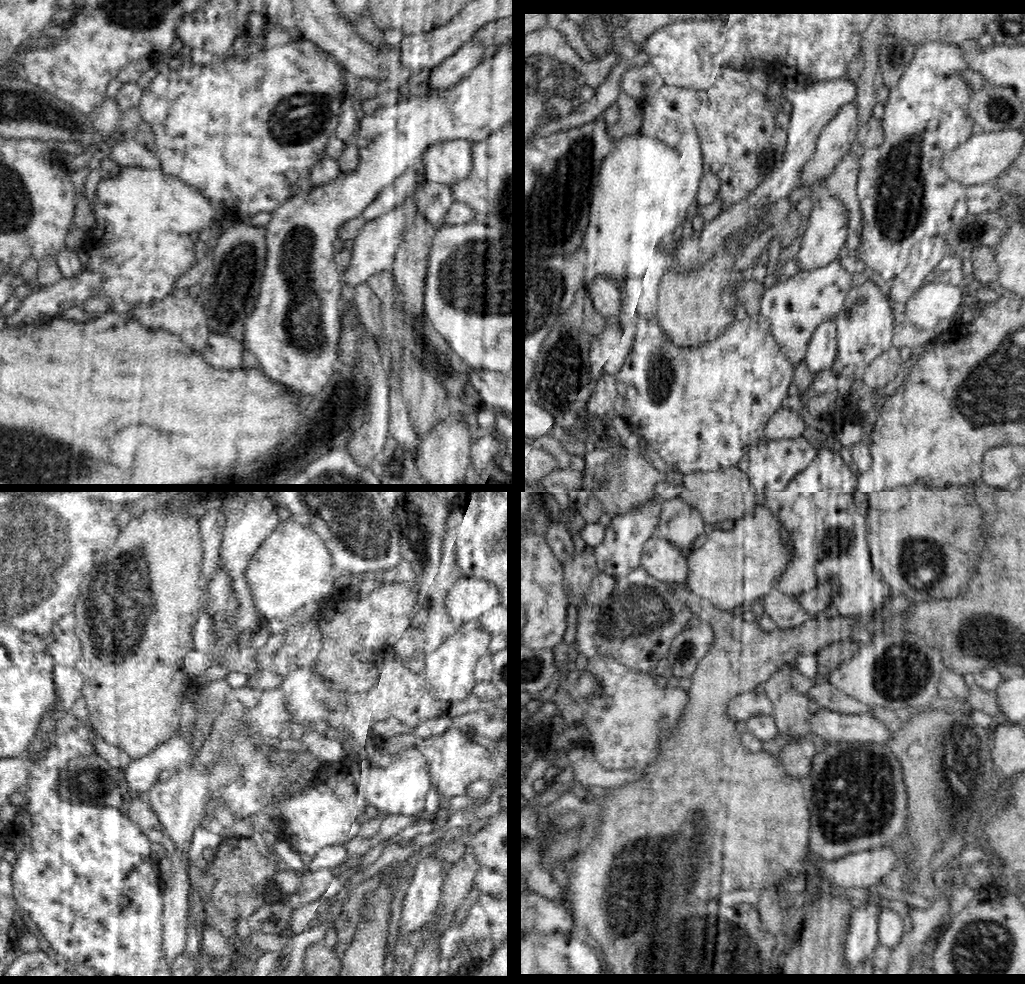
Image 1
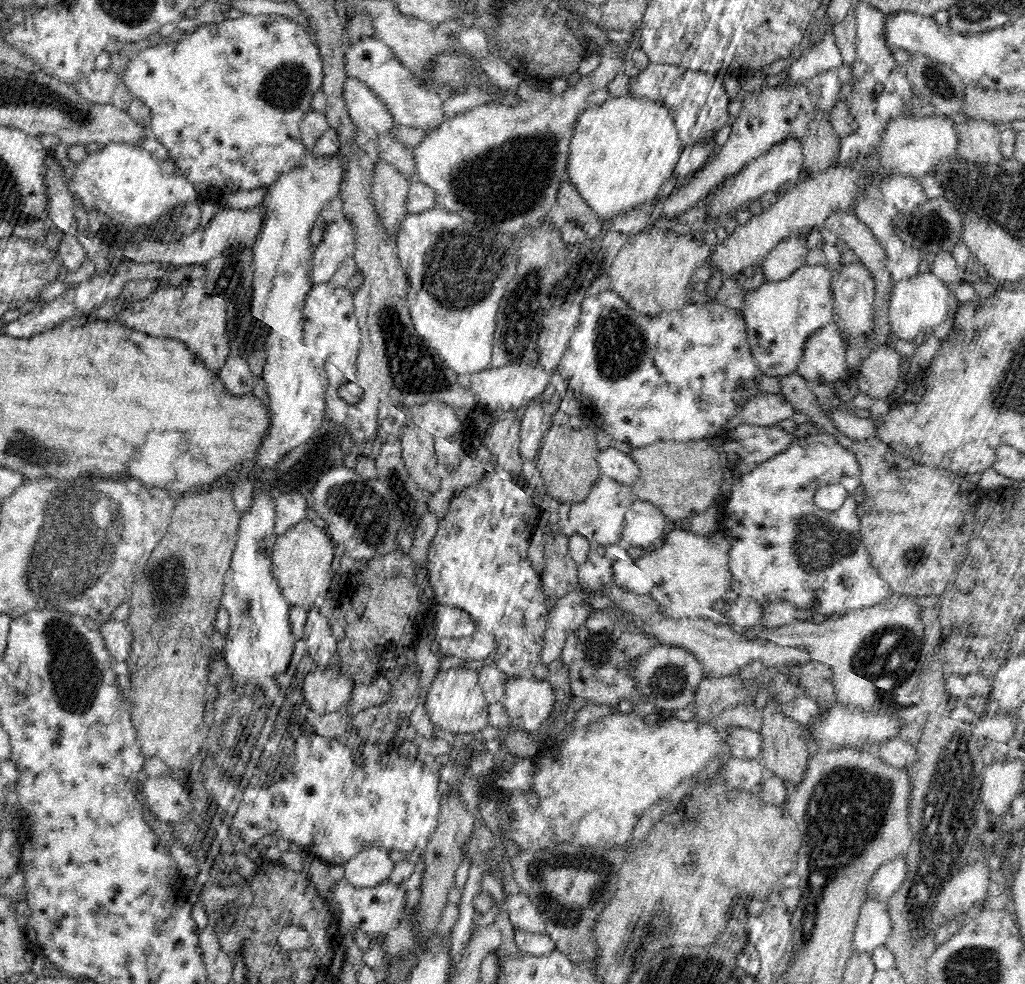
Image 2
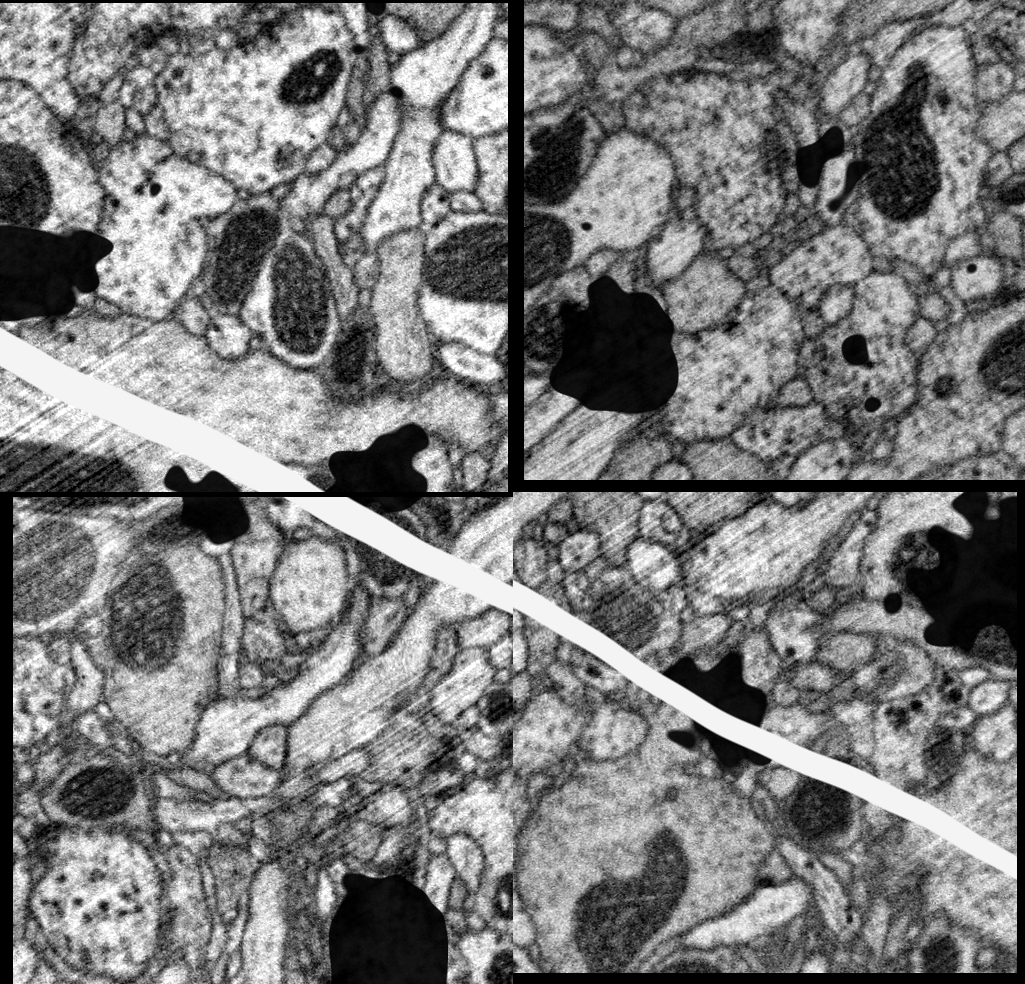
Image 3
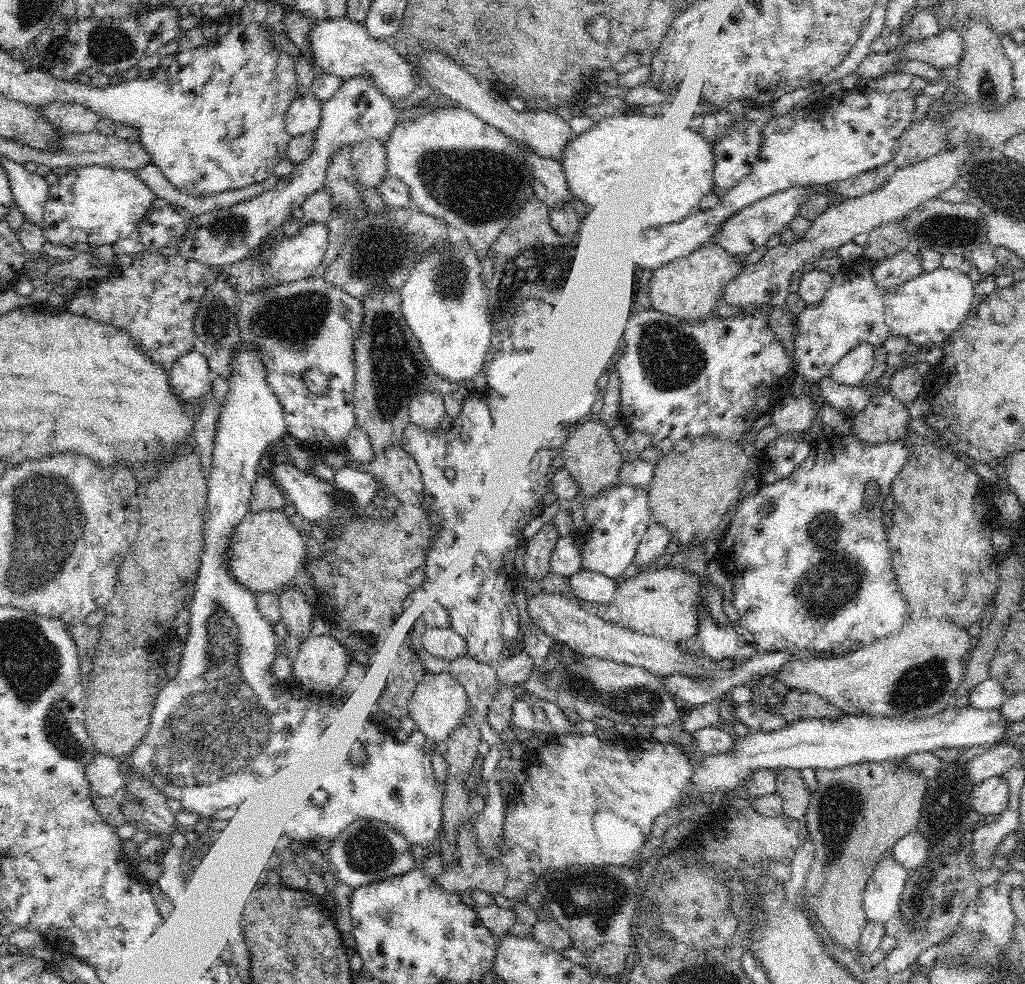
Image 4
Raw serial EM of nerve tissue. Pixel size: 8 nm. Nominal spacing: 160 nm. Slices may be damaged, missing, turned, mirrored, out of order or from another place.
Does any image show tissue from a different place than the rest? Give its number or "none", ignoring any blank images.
none

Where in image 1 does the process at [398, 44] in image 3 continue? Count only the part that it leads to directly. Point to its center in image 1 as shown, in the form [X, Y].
[425, 51]

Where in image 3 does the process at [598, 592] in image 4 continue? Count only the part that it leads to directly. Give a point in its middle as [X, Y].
[655, 566]

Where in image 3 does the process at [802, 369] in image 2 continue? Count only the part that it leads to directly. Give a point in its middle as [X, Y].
[837, 303]

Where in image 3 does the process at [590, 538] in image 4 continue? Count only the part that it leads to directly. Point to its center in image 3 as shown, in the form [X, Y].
[582, 548]

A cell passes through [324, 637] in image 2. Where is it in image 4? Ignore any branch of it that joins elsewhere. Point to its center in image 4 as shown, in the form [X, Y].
[297, 613]

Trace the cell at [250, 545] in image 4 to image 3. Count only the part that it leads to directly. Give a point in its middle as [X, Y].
[310, 586]

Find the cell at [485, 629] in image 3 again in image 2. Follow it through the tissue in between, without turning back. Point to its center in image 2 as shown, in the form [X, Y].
[450, 622]

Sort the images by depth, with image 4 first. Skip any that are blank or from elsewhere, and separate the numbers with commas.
4, 2, 1, 3

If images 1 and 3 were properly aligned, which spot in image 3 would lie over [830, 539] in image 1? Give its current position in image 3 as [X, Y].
[829, 535]

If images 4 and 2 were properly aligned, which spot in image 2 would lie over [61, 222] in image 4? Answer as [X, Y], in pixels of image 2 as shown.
[83, 205]

